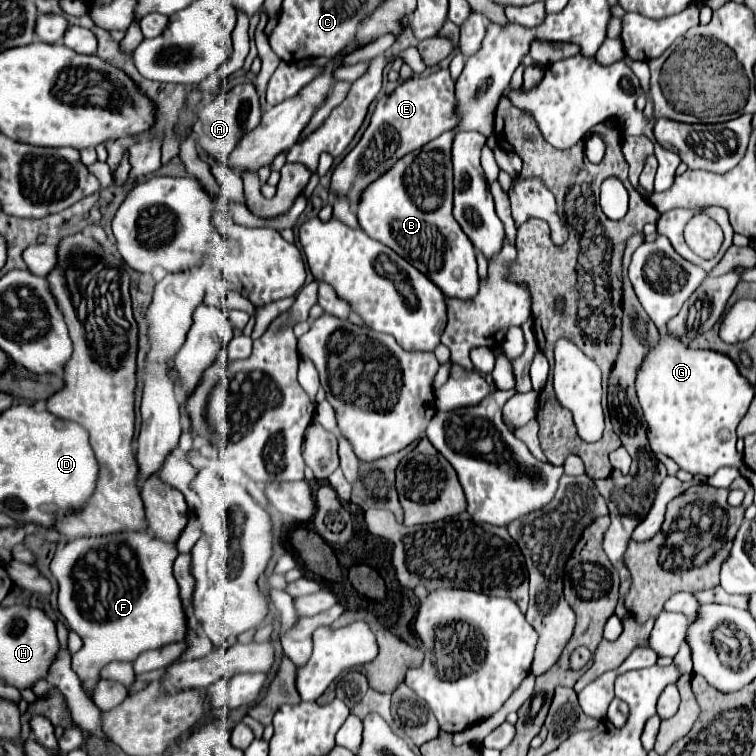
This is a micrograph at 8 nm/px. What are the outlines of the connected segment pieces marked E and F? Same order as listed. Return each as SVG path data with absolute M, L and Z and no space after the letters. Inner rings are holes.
M448 70L432 72L426 78L404 80L390 96L382 98L372 114L370 126L362 134L360 142L344 156L344 160L332 172L332 194L346 194L352 208L356 208L360 190L374 182L384 170L388 170L404 154L422 148L428 140L434 140L446 130L454 130L460 124L458 98L454 92L454 80Z
M146 530L120 532L106 536L74 538L68 540L54 556L50 568L58 578L58 608L72 628L84 642L84 646L72 654L72 670L78 674L80 684L87 692L100 680L100 670L110 662L134 662L142 652L162 648L172 642L180 642L186 636L186 616L178 592L178 582L172 574L174 558L178 556L176 546L168 546Z

